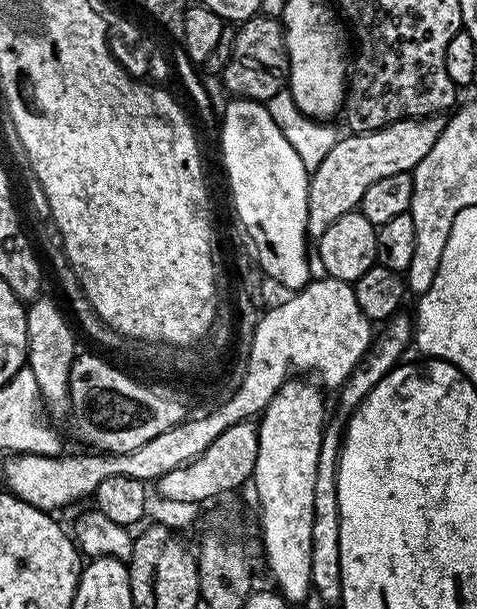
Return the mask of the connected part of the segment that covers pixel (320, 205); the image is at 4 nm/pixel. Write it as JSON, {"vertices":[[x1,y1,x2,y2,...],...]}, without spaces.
{"vertices":[[438,114,436,116,422,116,420,118,410,118,408,120,396,120,387,126,383,126,374,132,355,132,345,134,338,139,335,146,331,146,331,154,319,162,317,168,312,169,309,177,309,213,307,214,307,232,310,237,319,238,335,218,343,218,343,214,354,211,360,205,363,194,366,194,375,182,381,178,388,178,400,172,412,173,413,167,423,158,427,158,427,153,431,146,443,134,443,126,446,117]]}

